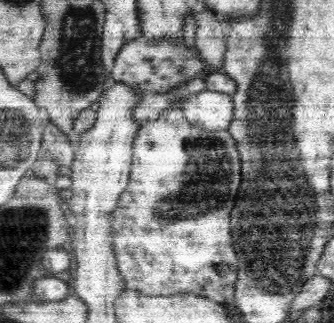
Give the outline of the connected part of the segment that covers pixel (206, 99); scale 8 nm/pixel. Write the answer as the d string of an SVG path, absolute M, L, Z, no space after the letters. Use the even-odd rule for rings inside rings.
M205 90L177 101L187 122L205 130L227 129L234 115L232 95Z

